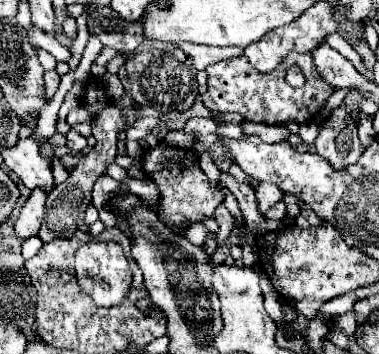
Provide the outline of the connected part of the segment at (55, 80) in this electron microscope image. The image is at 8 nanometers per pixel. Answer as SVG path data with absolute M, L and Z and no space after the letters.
M53 70L53 72L45 72L45 76L43 76L43 80L45 80L45 100L49 102L49 98L57 92L57 86L59 86L59 74Z

